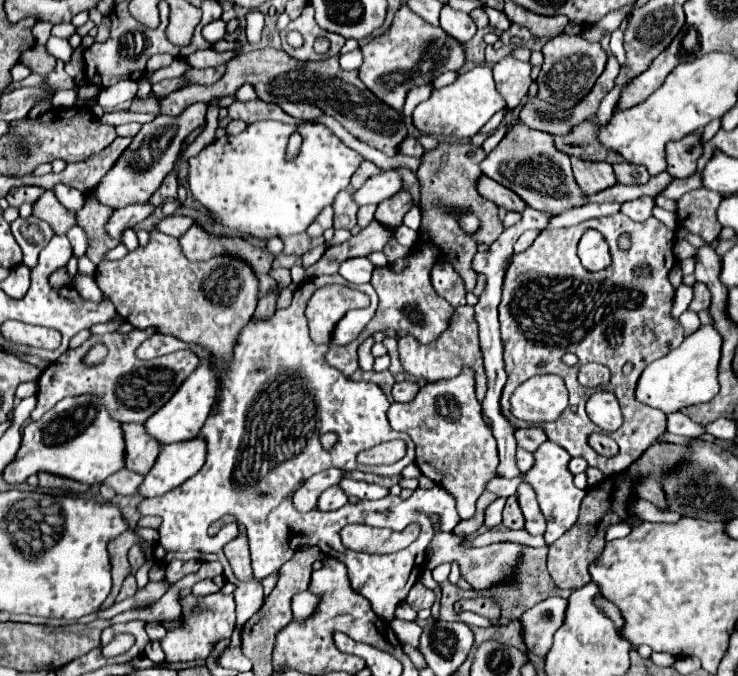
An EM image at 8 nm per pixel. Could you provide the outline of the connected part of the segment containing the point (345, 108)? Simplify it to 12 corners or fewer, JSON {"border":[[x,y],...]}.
{"border":[[272,47],[240,53],[224,77],[160,101],[162,115],[234,95],[320,107],[388,157],[404,117],[344,71],[338,55],[298,61]]}

